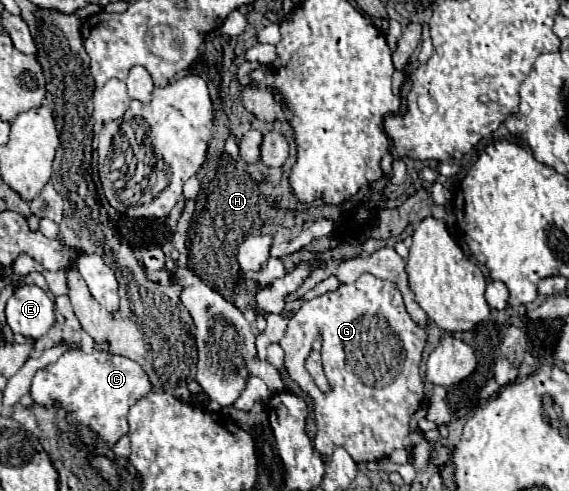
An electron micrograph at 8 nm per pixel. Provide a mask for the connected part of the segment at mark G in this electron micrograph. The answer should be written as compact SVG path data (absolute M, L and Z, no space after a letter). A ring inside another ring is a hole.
M362 273L350 285L340 285L336 291L304 301L302 307L290 317L280 347L286 353L286 371L290 379L314 399L314 417L318 427L314 449L320 455L330 457L336 447L344 447L356 463L384 459L396 449L406 449L410 445L410 419L418 411L424 397L424 383L420 377L424 345L426 331L410 319L398 287L392 281L374 277L372 273ZM316 335L322 337L322 365L332 389L330 393L322 393L306 369L306 357L312 351Z

